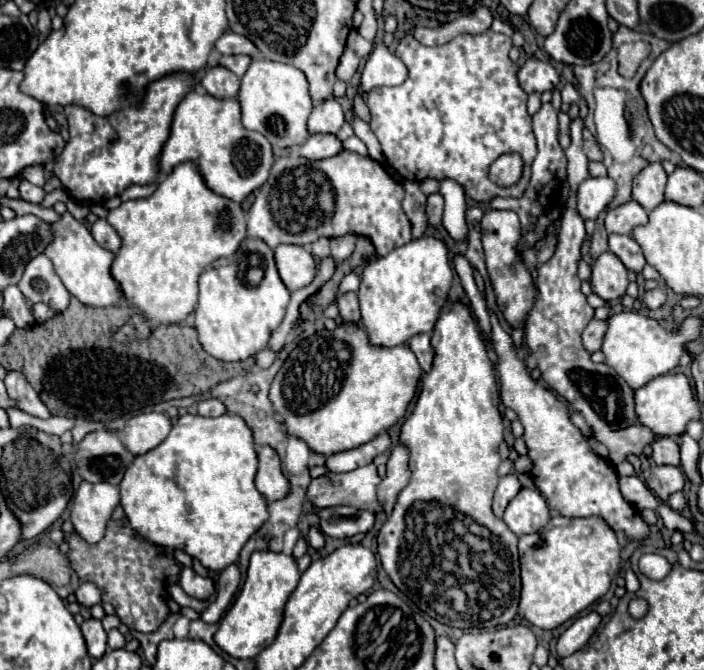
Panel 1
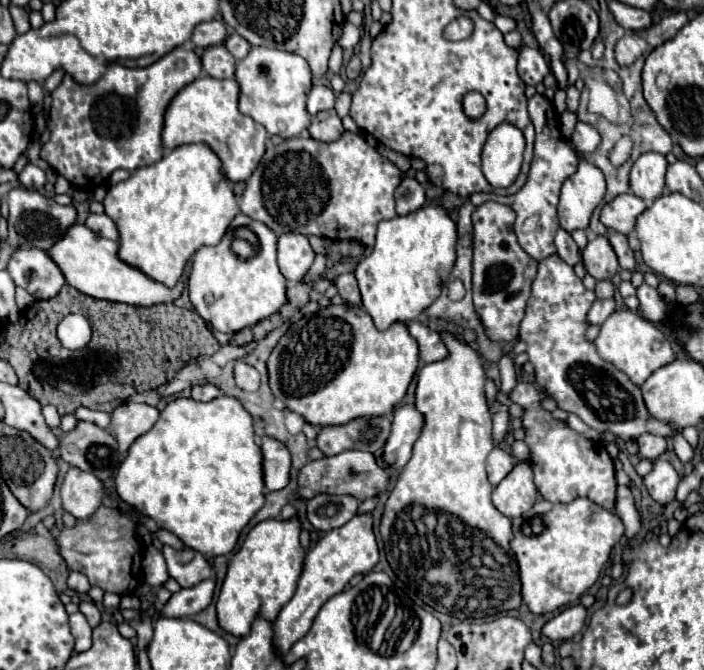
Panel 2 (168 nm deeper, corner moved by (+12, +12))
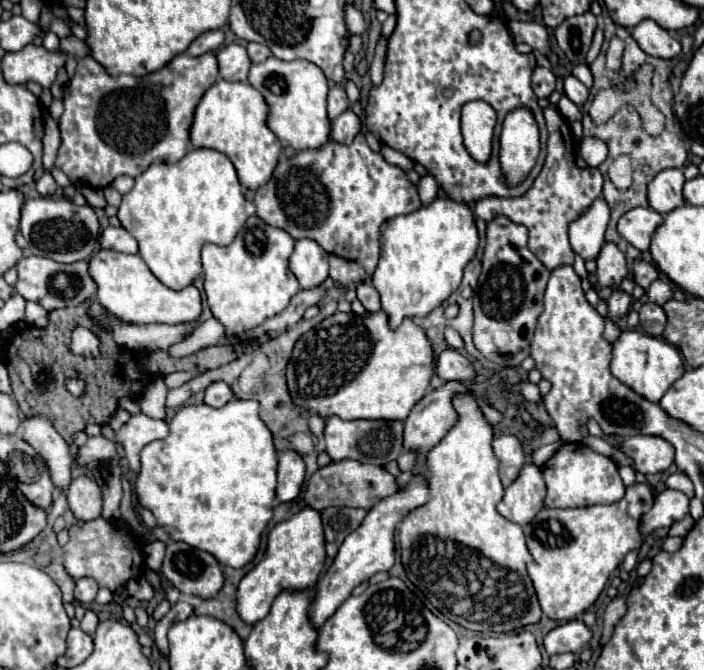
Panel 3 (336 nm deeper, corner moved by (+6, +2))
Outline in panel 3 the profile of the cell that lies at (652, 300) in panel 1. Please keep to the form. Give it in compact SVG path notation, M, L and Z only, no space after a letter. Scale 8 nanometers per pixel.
M648 302L640 308L640 326L650 336L660 336L666 326L666 312L662 306Z

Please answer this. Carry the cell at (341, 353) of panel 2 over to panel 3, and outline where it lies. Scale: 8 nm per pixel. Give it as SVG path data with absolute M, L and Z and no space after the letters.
M336 312L298 338L292 358L286 366L288 392L300 408L314 410L322 418L338 416L342 420L406 420L412 406L422 400L434 374L432 346L422 328L406 318L396 330L388 328L384 312L356 316L354 312Z

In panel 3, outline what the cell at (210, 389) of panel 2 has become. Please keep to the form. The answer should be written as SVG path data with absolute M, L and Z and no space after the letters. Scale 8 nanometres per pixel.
M214 382L206 388L206 394L204 394L204 404L212 406L212 408L220 408L224 406L226 402L230 402L234 398L230 386L226 386L224 382Z

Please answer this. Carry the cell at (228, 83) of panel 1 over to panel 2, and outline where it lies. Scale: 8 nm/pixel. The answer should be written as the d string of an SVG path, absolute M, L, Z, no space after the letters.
M218 44L210 46L202 54L202 66L204 72L210 74L212 78L234 78L236 58L228 52L228 48L224 48L224 44Z

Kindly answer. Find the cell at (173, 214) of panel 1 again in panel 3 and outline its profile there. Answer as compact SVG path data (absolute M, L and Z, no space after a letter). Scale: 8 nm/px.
M192 148L180 162L176 164L154 164L144 174L136 178L134 188L124 194L122 204L118 208L118 220L122 228L126 228L138 242L138 254L152 270L152 274L168 288L182 290L190 286L202 272L198 268L200 250L204 244L212 242L216 246L228 246L238 230L244 226L248 214L244 210L244 194L238 182L236 170L232 162L218 150L210 148Z

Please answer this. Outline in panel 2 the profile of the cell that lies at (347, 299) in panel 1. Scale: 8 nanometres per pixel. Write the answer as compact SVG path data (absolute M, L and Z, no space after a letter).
M342 274L342 276L338 276L336 278L336 286L338 286L338 294L344 298L346 304L352 304L352 306L360 306L362 304L360 290L358 290L354 274Z

